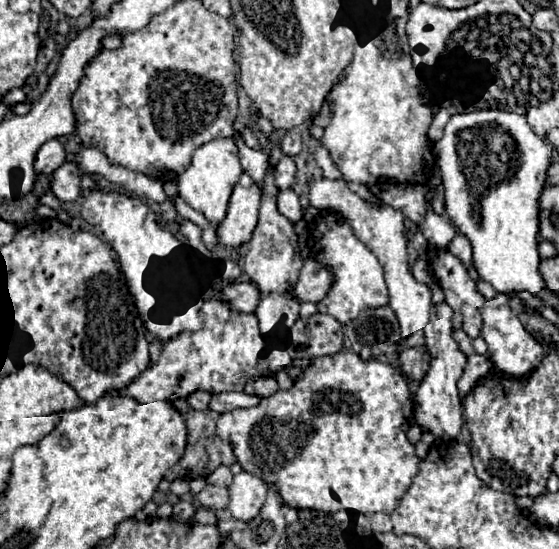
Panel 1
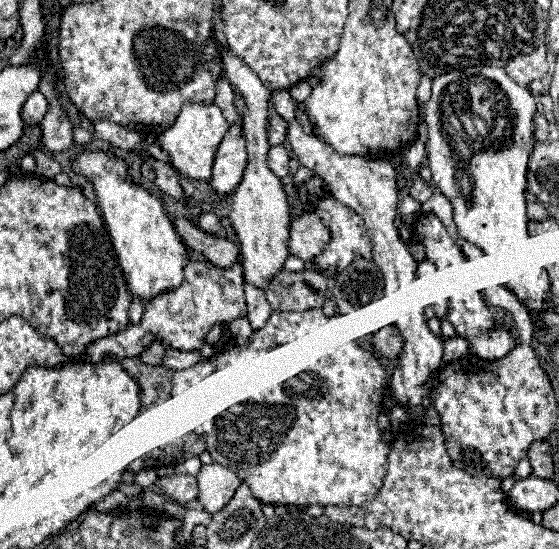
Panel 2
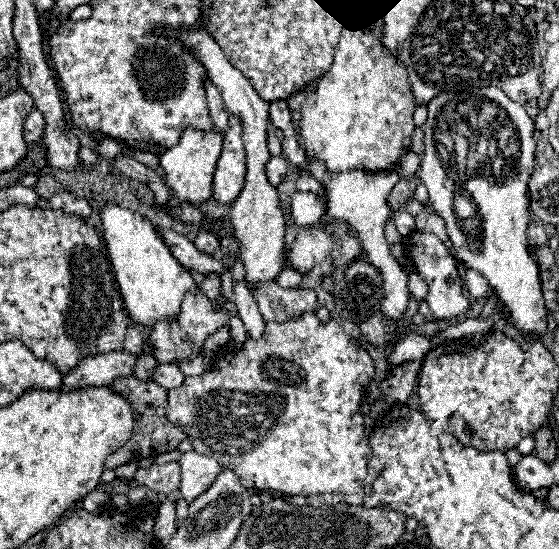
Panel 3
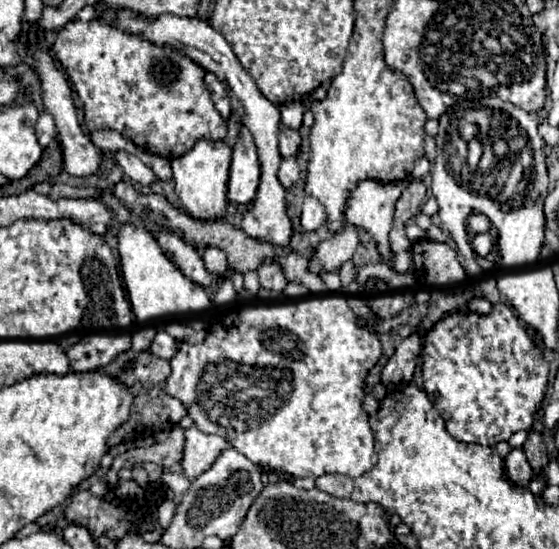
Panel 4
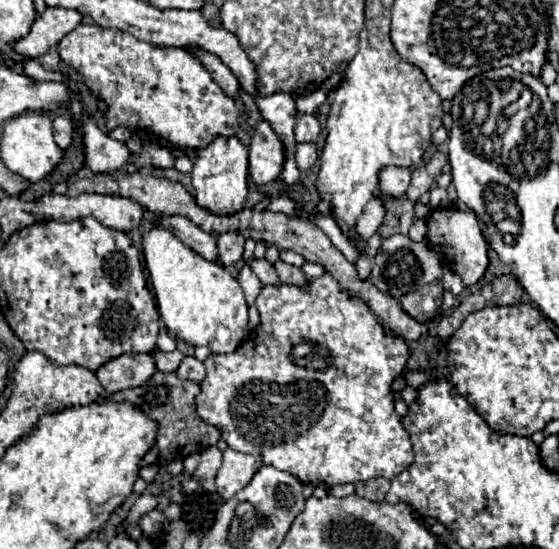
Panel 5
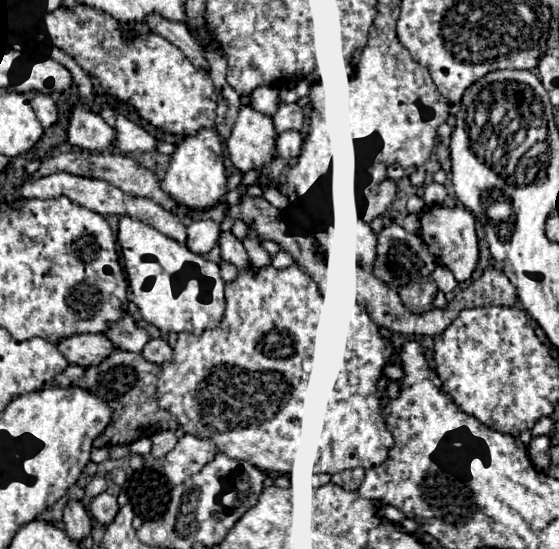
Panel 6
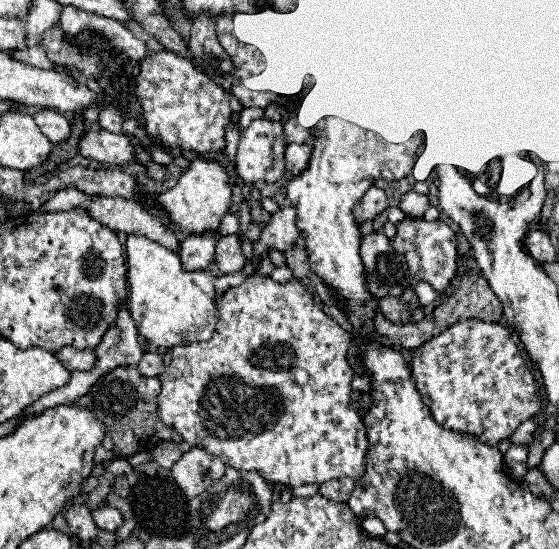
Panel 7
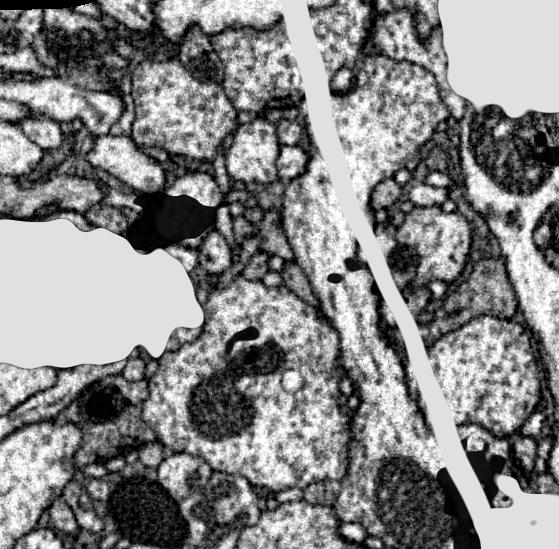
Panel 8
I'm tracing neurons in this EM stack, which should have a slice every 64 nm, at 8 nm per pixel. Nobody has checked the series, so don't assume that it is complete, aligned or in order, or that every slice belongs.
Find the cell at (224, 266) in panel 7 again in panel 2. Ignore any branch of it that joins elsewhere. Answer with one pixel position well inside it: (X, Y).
(258, 310)

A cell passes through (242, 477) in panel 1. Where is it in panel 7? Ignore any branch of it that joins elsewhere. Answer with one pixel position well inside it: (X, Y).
(195, 473)

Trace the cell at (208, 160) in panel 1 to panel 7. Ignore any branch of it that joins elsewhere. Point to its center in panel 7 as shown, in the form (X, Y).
(196, 206)

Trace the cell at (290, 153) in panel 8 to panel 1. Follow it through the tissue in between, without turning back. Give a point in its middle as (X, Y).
(289, 202)

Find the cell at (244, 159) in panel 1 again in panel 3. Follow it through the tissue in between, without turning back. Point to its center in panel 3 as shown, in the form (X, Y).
(216, 103)

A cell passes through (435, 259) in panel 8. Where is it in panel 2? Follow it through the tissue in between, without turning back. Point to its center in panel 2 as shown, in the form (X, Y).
(467, 312)

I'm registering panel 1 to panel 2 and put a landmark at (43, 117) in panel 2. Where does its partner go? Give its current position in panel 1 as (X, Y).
(59, 165)

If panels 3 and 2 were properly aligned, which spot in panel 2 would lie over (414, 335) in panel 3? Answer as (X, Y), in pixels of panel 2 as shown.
(428, 343)

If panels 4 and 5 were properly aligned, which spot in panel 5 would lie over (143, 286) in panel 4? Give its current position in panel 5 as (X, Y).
(164, 272)

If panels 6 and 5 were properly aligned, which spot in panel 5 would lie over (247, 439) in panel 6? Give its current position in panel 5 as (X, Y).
(287, 450)

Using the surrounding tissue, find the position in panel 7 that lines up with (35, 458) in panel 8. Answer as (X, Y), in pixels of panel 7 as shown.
(47, 453)

